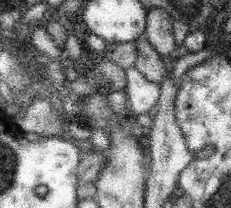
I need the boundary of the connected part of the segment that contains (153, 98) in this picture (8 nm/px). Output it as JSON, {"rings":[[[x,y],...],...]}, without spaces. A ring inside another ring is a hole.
{"rings":[[[134,67],[126,69],[125,75],[127,83],[124,92],[128,96],[133,114],[150,113],[160,98],[160,84],[148,82]]]}

